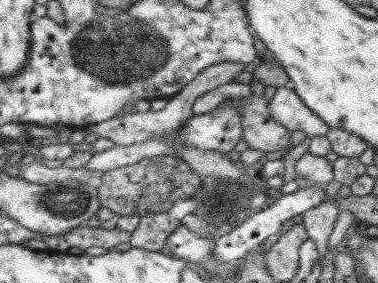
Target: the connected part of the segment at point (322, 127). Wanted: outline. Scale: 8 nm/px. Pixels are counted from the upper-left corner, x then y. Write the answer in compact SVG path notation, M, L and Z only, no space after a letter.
M291 84L276 89L269 110L272 117L290 131L299 129L311 137L326 136L330 132L330 126L304 103Z

